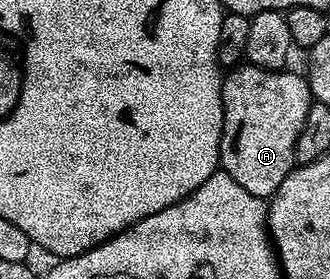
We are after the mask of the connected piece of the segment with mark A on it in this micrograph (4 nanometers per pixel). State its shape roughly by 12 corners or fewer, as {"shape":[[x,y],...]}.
{"shape":[[303,74],[223,76],[220,167],[267,200],[297,166]]}

